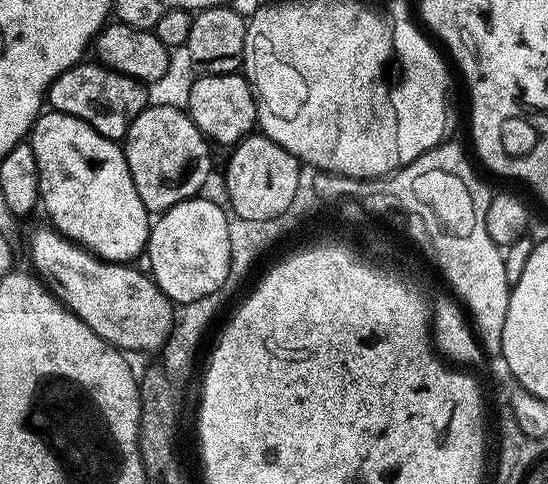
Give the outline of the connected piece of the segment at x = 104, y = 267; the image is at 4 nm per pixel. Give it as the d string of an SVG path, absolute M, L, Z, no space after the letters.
M51 226L38 229L28 248L32 251L31 267L35 275L48 285L57 300L82 318L82 322L86 322L86 326L107 344L128 354L159 353L163 349L172 333L174 305L147 271L139 272L131 263L116 264L113 260L104 260Z

